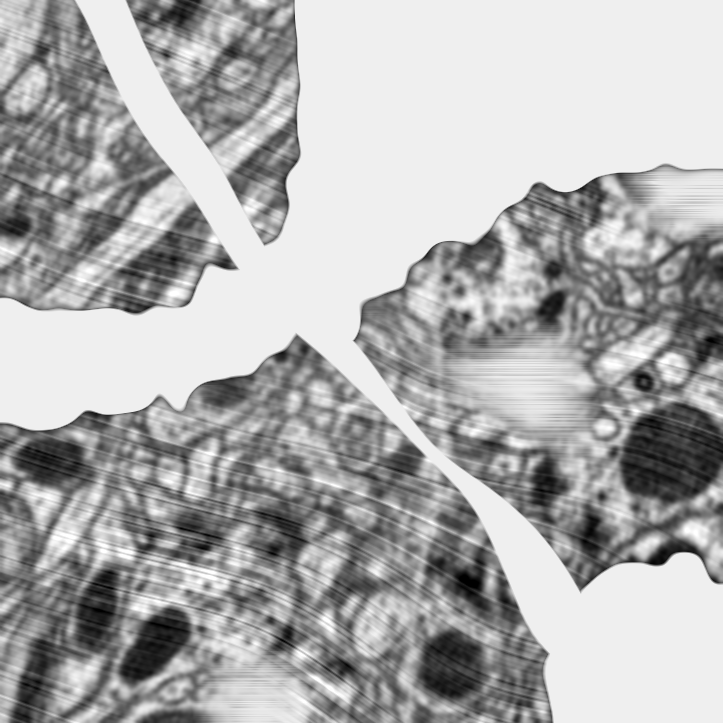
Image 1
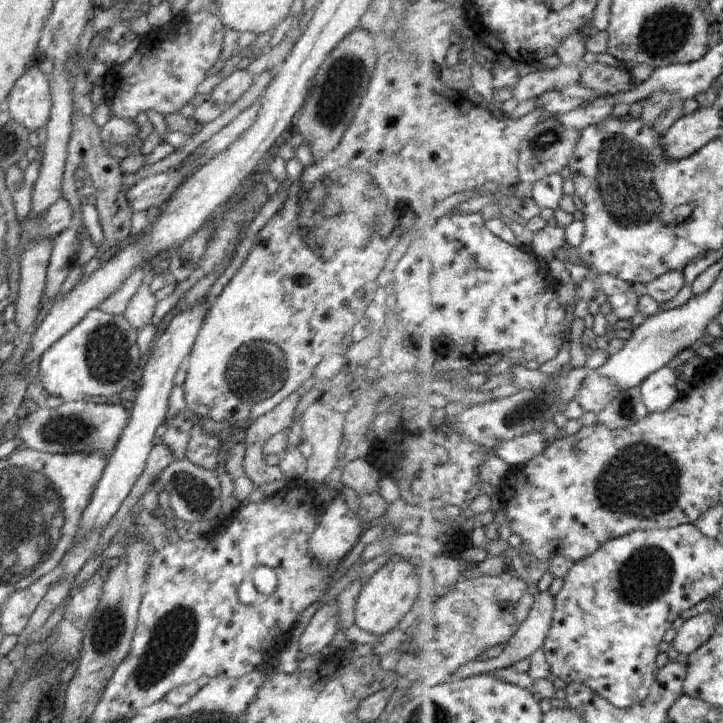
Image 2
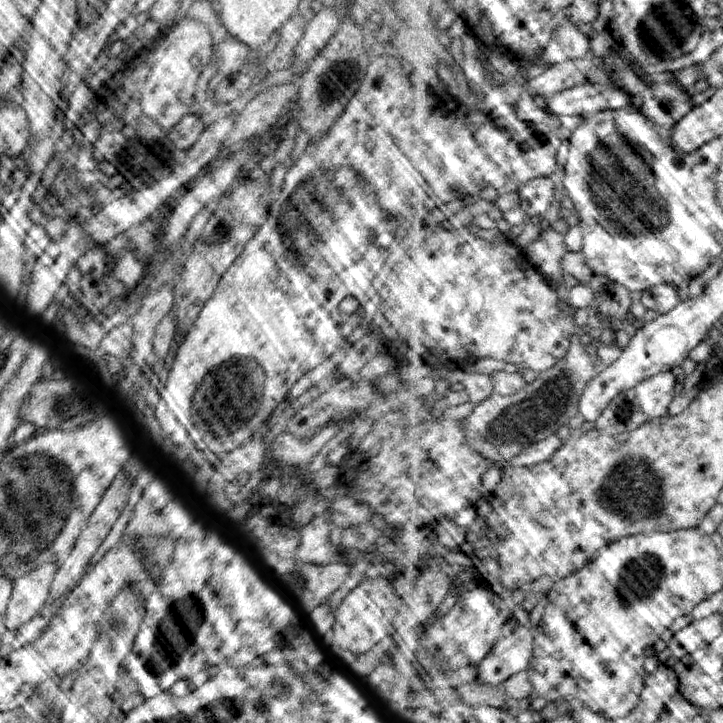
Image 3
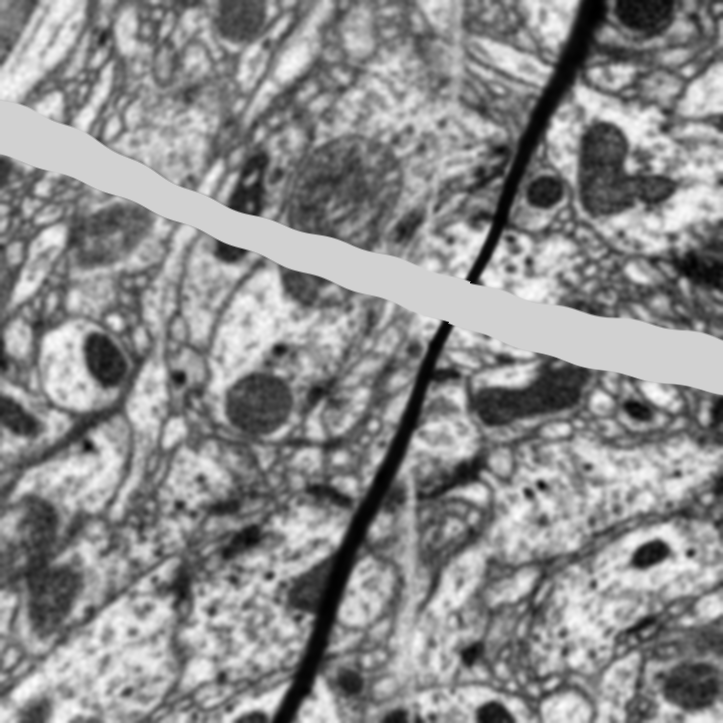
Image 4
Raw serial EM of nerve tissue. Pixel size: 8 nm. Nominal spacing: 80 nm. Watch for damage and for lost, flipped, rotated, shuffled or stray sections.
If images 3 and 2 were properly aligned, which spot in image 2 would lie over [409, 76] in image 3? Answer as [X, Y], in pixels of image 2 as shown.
[415, 70]

